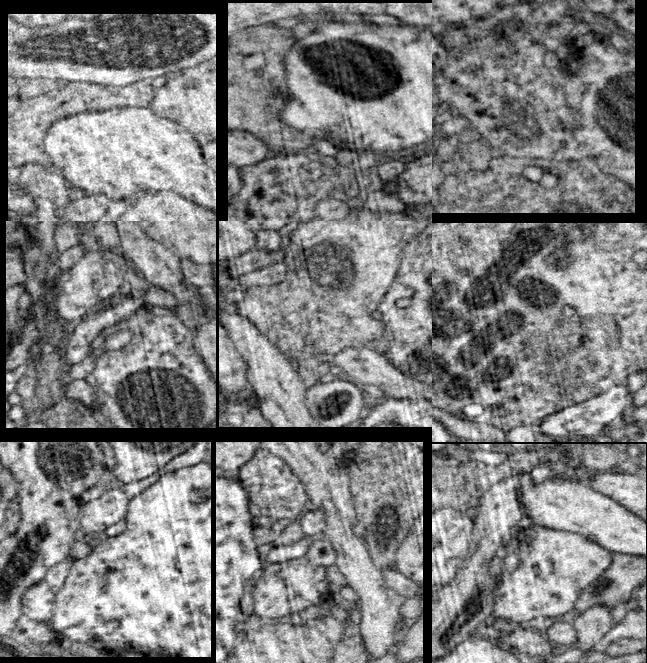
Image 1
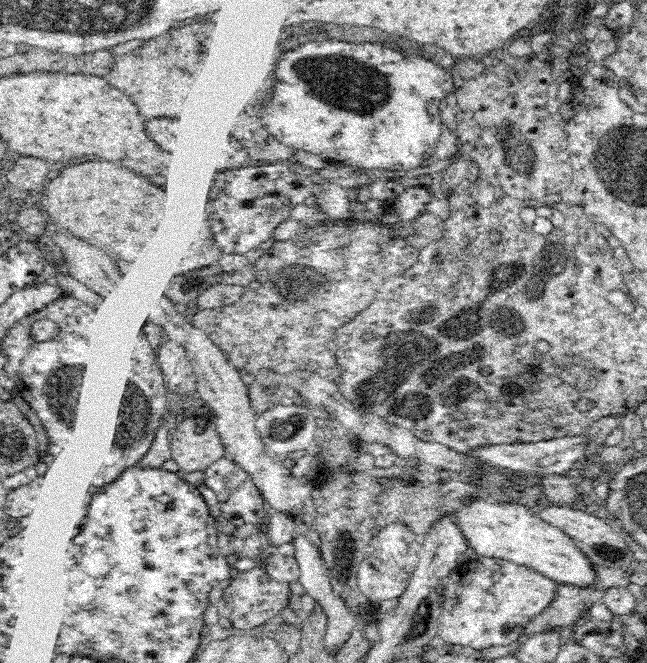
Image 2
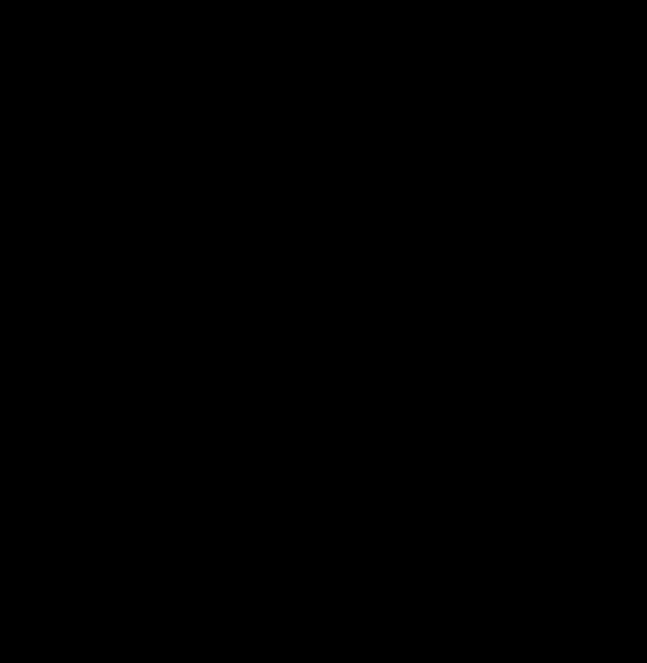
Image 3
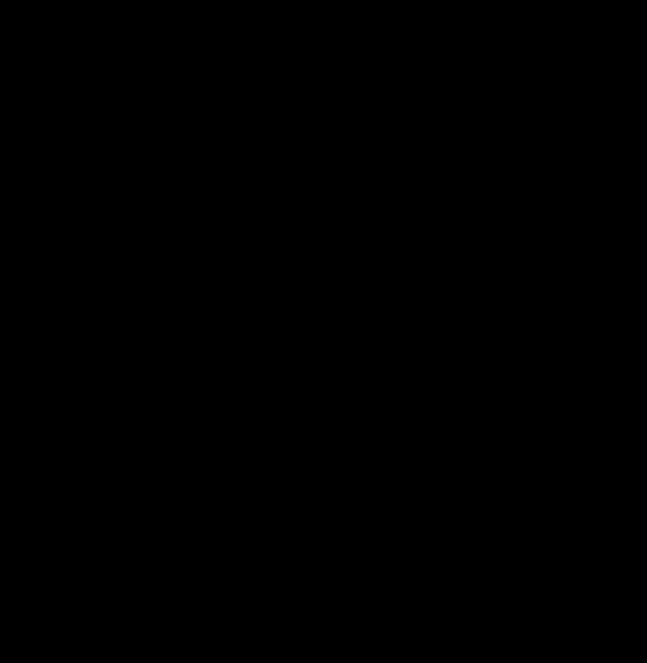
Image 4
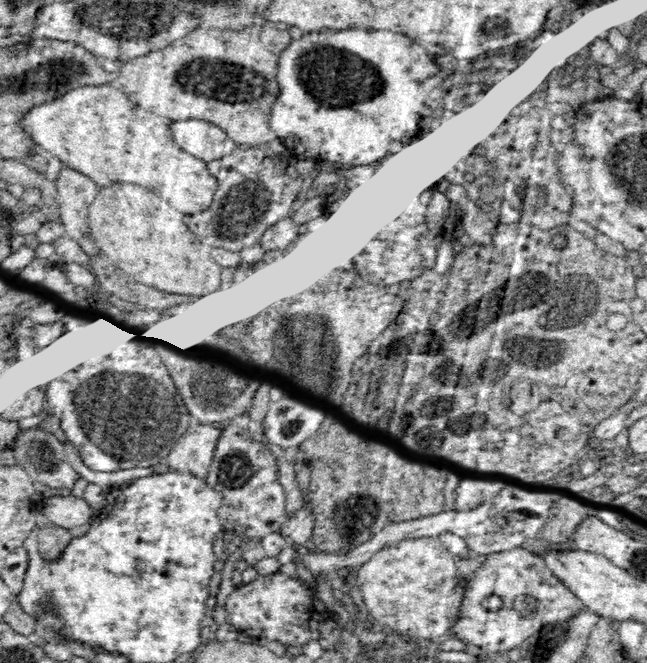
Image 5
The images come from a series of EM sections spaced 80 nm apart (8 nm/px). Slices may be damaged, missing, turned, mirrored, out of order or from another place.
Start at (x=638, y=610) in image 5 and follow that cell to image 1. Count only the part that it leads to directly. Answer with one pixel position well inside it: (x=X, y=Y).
(x=564, y=504)

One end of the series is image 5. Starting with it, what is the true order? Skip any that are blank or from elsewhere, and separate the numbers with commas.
5, 1, 2

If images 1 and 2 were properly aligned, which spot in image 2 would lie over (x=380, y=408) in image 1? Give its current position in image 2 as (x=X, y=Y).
(x=331, y=437)

